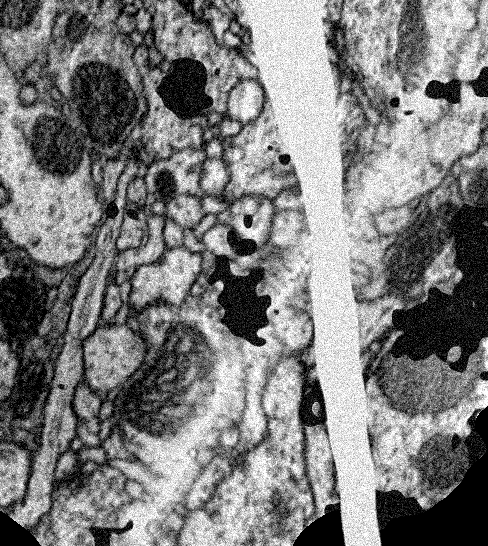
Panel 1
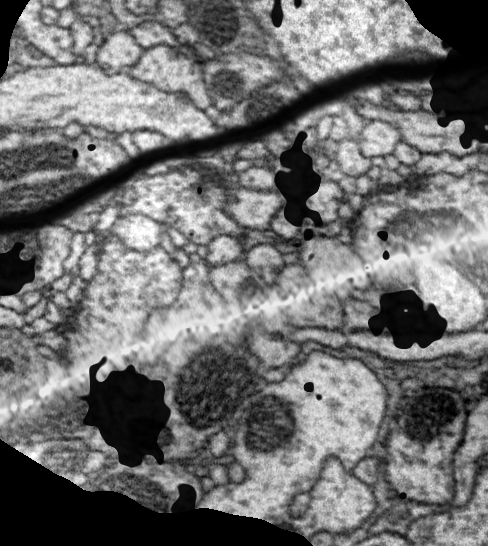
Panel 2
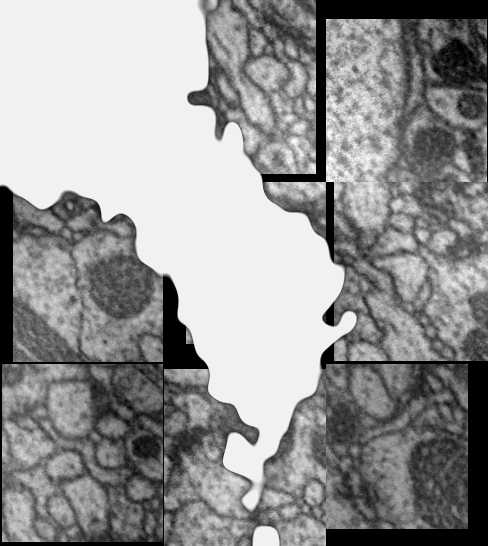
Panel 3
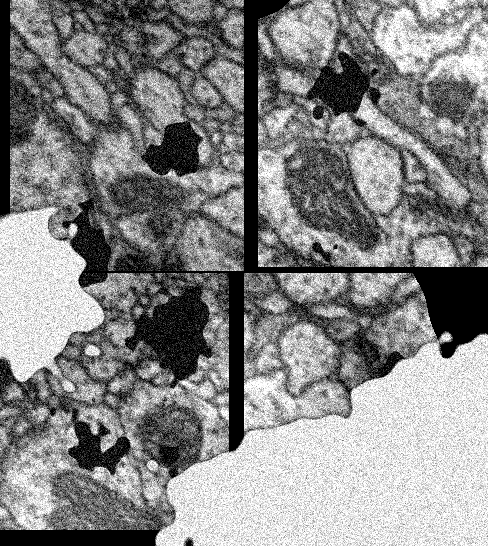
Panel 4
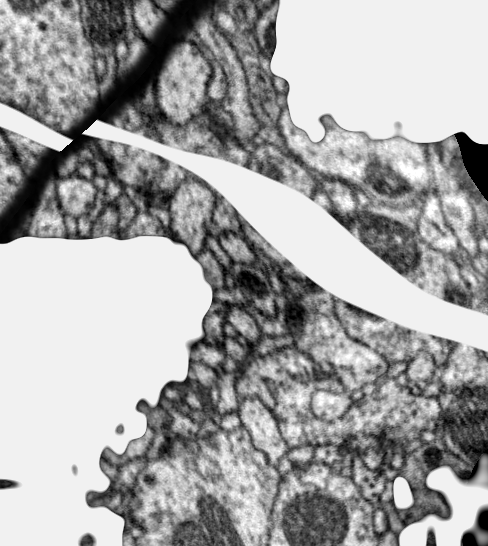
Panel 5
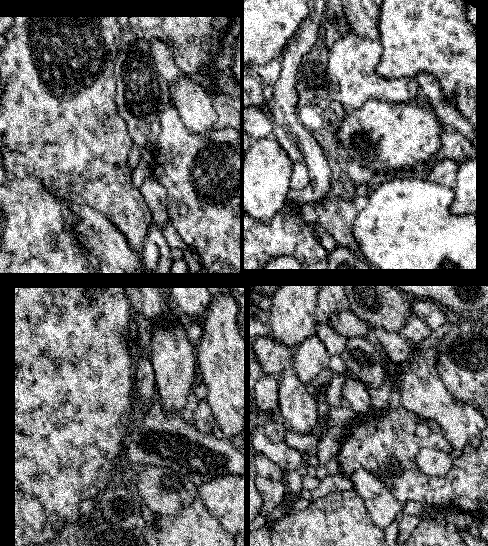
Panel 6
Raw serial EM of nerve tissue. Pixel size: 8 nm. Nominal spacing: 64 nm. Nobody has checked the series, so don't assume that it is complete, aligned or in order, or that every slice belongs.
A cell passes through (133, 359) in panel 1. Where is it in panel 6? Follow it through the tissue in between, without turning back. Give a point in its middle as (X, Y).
(262, 183)

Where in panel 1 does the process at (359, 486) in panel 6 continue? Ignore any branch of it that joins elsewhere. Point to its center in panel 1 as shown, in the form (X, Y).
(246, 98)

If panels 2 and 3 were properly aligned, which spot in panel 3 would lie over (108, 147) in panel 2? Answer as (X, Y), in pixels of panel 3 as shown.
(439, 315)

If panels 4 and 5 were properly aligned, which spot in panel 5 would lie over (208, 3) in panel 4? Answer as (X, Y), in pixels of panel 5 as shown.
(203, 227)

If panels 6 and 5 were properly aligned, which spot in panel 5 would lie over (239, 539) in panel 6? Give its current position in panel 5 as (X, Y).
(121, 469)

